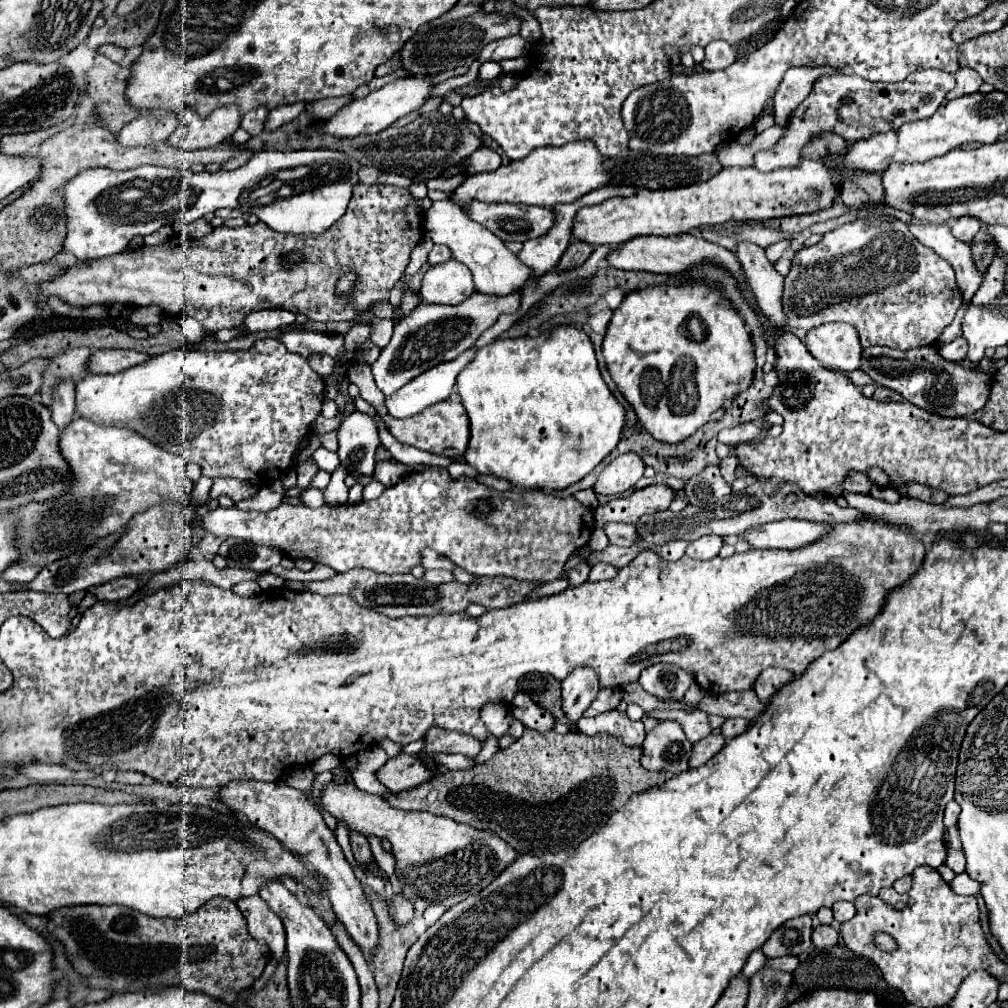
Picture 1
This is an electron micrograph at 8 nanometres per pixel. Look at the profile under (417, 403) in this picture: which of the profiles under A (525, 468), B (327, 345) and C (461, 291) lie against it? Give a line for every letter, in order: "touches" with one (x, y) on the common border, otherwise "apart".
A: touches (463, 368)
B: apart
C: apart

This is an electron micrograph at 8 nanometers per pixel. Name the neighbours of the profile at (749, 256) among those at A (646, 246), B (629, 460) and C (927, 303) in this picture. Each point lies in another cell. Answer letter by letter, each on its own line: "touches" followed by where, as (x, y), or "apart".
A: touches (744, 276)
B: apart
C: touches (783, 305)

